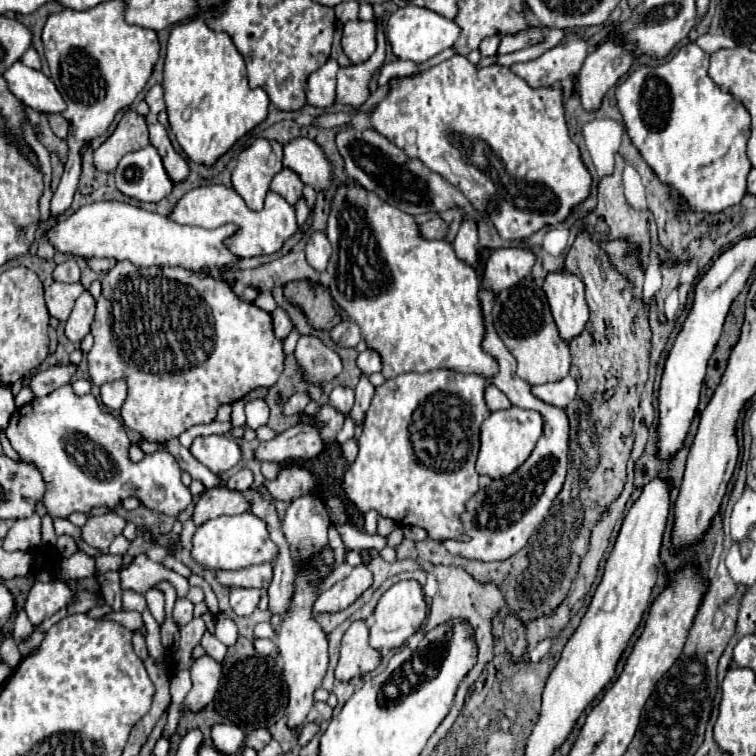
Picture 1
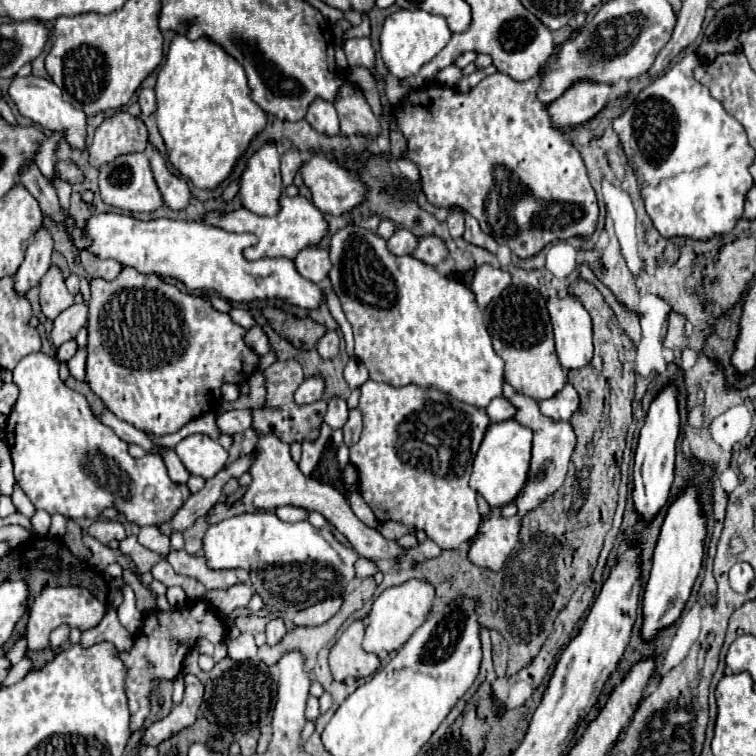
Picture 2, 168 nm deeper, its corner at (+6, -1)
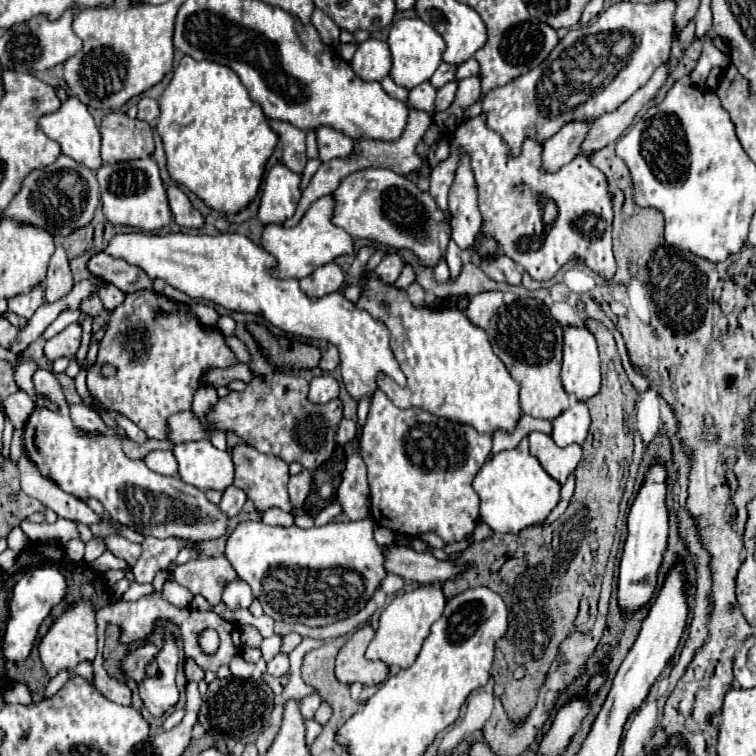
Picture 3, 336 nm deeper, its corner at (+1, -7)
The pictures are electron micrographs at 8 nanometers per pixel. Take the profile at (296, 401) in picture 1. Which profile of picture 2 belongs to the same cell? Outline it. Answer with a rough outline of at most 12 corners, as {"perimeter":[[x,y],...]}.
{"perimeter":[[304,379],[294,393],[298,405],[310,405],[322,397],[324,381]]}

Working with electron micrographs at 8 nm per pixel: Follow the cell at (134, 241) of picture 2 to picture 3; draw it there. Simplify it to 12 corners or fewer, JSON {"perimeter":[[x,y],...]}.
{"perimeter":[[119,233],[105,253],[193,299],[323,339],[357,403],[405,387],[389,329],[313,301],[239,233]]}

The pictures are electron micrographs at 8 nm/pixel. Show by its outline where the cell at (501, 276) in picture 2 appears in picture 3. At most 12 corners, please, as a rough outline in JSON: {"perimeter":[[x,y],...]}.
{"perimeter":[[503,293],[471,297],[465,315],[473,325],[487,329],[503,303]]}

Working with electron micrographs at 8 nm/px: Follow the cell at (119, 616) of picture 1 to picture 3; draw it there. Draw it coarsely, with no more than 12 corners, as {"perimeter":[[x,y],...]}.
{"perimeter":[[61,671],[45,689],[45,699],[53,697],[67,683],[69,673]]}

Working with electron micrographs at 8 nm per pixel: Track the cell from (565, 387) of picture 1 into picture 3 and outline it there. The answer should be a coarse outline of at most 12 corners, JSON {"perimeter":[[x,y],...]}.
{"perimeter":[[573,403],[553,421],[557,447],[583,445],[589,431],[589,409]]}

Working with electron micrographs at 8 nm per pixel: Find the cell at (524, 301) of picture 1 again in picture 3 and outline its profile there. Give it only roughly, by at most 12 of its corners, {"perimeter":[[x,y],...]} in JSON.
{"perimeter":[[527,299],[499,307],[487,335],[521,385],[525,415],[569,409],[563,329]]}

